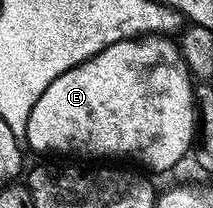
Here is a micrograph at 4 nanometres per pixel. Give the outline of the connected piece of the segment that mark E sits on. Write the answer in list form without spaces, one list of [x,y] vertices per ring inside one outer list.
[[[149,34],[144,38],[121,40],[104,48],[99,54],[95,54],[90,60],[84,60],[82,64],[76,64],[71,70],[59,74],[47,90],[35,102],[31,110],[31,118],[27,118],[27,134],[24,143],[29,144],[37,152],[62,152],[65,156],[126,156],[129,160],[138,160],[157,172],[165,172],[173,168],[185,156],[185,151],[192,149],[195,144],[195,84],[191,79],[191,73],[185,67],[185,61],[181,58],[181,49],[176,43],[173,44],[161,34]]]

